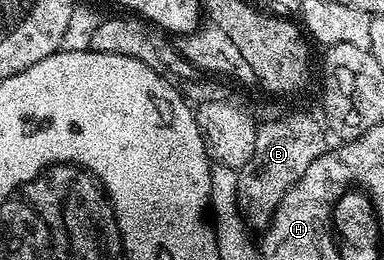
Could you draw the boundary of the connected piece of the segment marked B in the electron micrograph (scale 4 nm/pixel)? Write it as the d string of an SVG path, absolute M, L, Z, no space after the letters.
M293 111L258 126L255 153L237 176L237 207L250 228L267 228L287 191L299 181L307 167L326 152L327 131L322 120L318 116L317 119L305 111Z

